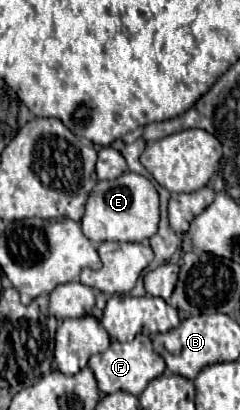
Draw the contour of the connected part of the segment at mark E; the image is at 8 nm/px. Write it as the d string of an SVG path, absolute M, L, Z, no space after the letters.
M125 171L111 181L99 181L89 195L81 227L85 237L99 245L103 241L133 241L141 243L157 233L160 220L160 199L149 179L143 175Z

